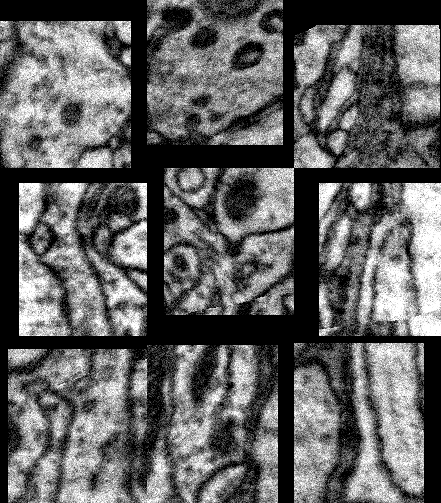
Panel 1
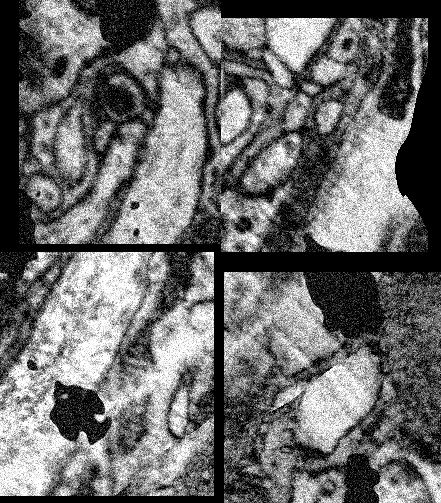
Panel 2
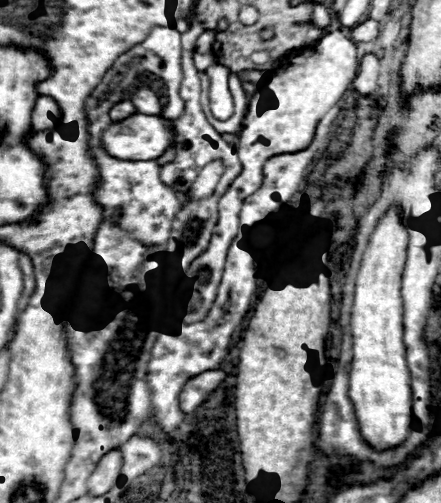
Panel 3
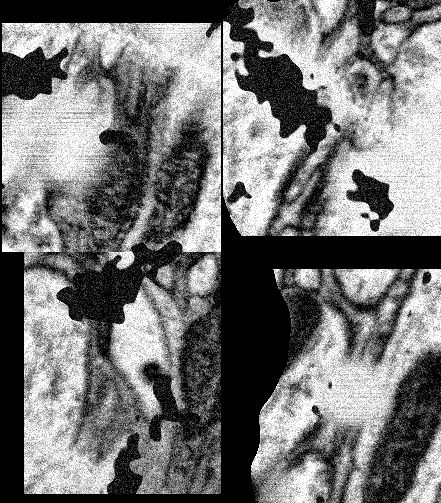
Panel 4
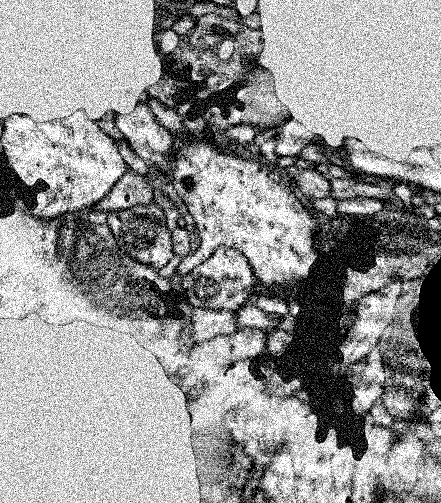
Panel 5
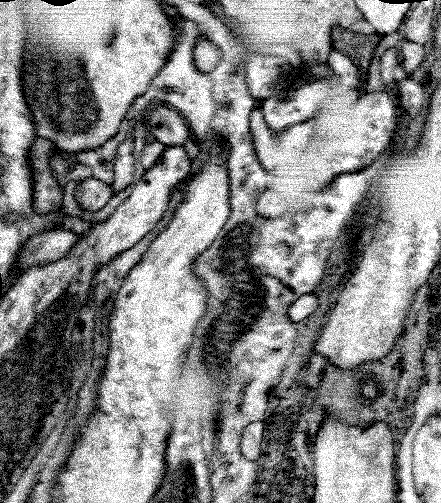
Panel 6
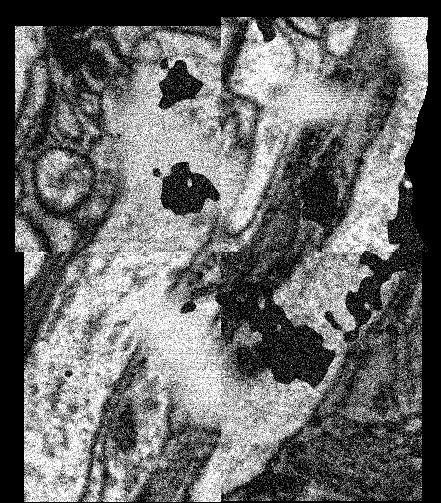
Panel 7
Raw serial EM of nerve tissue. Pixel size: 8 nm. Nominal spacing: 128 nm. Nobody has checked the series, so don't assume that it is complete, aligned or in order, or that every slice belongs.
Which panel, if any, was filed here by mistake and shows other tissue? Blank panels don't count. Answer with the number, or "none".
5

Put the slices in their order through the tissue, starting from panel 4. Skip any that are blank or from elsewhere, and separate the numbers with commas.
4, 7, 2, 6, 3, 1

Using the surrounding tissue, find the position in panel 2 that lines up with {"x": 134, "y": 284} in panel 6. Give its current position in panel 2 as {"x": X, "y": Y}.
{"x": 71, "y": 284}

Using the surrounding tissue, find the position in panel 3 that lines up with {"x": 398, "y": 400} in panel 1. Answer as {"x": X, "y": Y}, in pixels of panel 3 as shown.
{"x": 376, "y": 324}

